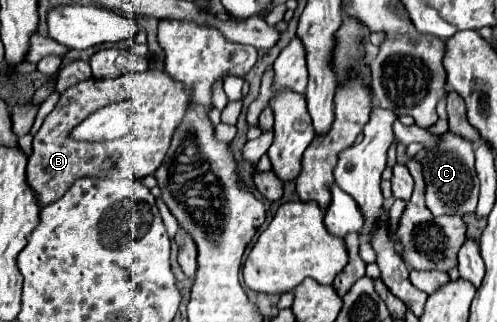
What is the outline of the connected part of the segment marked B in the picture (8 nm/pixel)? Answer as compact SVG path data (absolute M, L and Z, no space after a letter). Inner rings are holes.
M146 70L142 74L124 74L110 80L84 80L60 94L54 110L44 118L38 134L34 136L34 152L28 158L28 184L38 196L40 208L62 198L62 194L78 180L86 176L110 176L110 180L130 178L142 180L152 174L164 160L170 146L170 138L180 124L182 116L190 108L190 92L184 92L182 84L176 84L158 70ZM128 102L136 114L132 130L116 140L102 142L80 142L70 138L70 132L92 112L114 104Z

